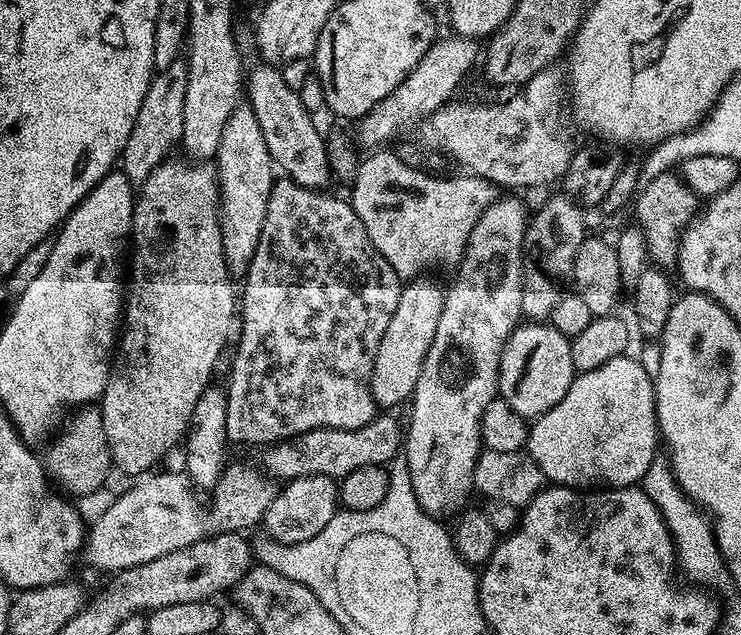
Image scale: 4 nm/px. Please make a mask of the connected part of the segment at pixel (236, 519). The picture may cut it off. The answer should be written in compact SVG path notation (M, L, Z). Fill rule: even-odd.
M248 464L225 465L223 474L212 489L210 504L202 504L196 500L198 495L195 485L187 473L162 472L144 473L137 477L128 490L120 493L105 514L94 520L85 535L82 557L92 566L100 570L110 570L113 574L119 573L134 565L144 565L146 562L160 558L163 554L170 554L173 550L180 550L194 542L206 540L218 533L247 531L254 524L263 521L265 511L269 508L278 491L275 481L266 475L259 467Z

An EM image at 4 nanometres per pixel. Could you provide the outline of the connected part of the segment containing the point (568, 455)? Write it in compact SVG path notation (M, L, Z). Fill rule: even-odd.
M625 354L623 356L619 356L618 358L610 358L610 362L606 362L603 366L598 366L598 370L590 370L589 372L581 372L577 375L576 379L572 382L572 390L566 394L566 398L562 398L562 402L558 402L558 406L554 406L550 410L546 410L546 414L542 414L541 416L535 417L534 423L529 427L528 430L528 442L526 445L526 451L528 455L534 458L534 462L537 466L542 470L542 474L544 475L545 481L551 482L556 486L563 486L565 488L578 488L581 490L599 490L602 488L630 488L636 485L639 485L641 481L644 479L644 475L646 474L646 470L650 470L650 466L654 461L658 458L658 452L656 452L656 444L658 448L658 441L660 440L660 430L656 426L656 385L654 383L654 376L651 371L648 372L643 368L642 365L639 364L636 360L631 360L631 355Z

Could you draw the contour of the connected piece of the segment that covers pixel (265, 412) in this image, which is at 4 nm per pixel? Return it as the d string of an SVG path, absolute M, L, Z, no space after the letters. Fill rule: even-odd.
M280 178L280 179L277 179L277 180L276 180L276 181L275 181L275 183L273 183L273 185L272 185L272 189L271 189L271 190L270 190L270 198L269 198L269 199L268 199L268 201L267 201L267 202L266 202L266 218L265 218L265 219L264 219L264 221L263 221L263 222L262 222L262 234L261 234L261 235L260 235L260 237L259 237L259 238L258 238L258 246L257 246L257 247L256 247L256 253L255 253L255 254L254 254L254 258L253 258L253 259L252 259L252 261L251 261L251 262L250 262L250 266L249 266L249 267L248 267L248 270L247 270L247 273L246 273L246 275L245 275L245 276L244 276L244 277L243 277L243 280L242 280L242 283L244 283L244 292L243 292L243 288L242 288L242 295L241 295L241 296L240 296L240 297L239 297L239 300L238 300L238 316L239 316L239 319L240 319L240 321L239 321L239 324L238 324L238 336L239 336L239 332L240 332L240 341L238 341L238 342L237 342L237 344L236 344L236 357L234 357L234 358L233 358L233 360L232 360L232 373L230 373L230 374L229 374L229 376L228 376L228 384L227 384L227 383L226 383L226 391L227 391L227 393L228 393L228 401L227 401L227 402L226 402L226 434L227 434L227 435L228 435L228 438L229 438L229 441L231 441L231 443L232 443L232 444L233 444L233 445L236 445L236 444L260 444L260 445L259 445L259 446L267 446L267 445L269 445L269 444L279 444L279 443L280 443L280 441L282 441L282 440L291 440L291 439L293 439L293 438L295 438L295 437L298 437L298 436L301 436L301 435L302 435L302 433L304 433L304 432L309 432L309 431L310 431L310 430L314 430L314 429L315 429L315 428L341 428L341 429L342 429L342 430L358 430L358 429L359 429L359 428L361 428L361 427L362 427L362 426L366 426L366 425L367 425L367 424L368 424L368 423L370 423L370 422L371 422L371 421L372 421L372 420L375 420L375 419L376 419L376 417L377 417L377 415L378 415L378 405L377 405L377 402L376 402L376 399L375 399L375 398L374 398L374 394L373 394L373 393L372 393L372 367L373 367L373 366L374 366L374 358L375 358L375 357L376 357L376 355L377 355L377 354L378 354L378 342L382 342L382 334L386 334L386 326L390 326L390 318L394 318L394 310L398 310L398 298L399 298L399 297L400 297L400 290L401 290L401 287L402 287L402 281L401 281L401 280L400 280L400 278L399 278L399 276L398 276L398 274L396 274L396 273L395 273L395 272L394 272L394 267L392 267L392 266L390 266L390 263L389 263L389 262L388 262L388 261L387 261L387 260L386 260L386 258L384 258L384 257L383 257L383 256L382 256L382 254L380 254L380 253L379 253L379 252L378 252L378 250L376 250L376 249L375 249L375 246L374 246L374 243L373 243L373 242L371 242L371 240L370 240L370 236L369 236L369 234L367 234L367 232L366 232L366 228L365 228L365 227L364 227L364 225L363 225L363 224L362 224L362 220L361 220L361 219L360 219L360 218L358 218L358 214L356 214L356 213L355 213L355 211L354 211L354 210L353 210L353 209L352 209L352 206L351 206L351 203L349 203L349 201L348 201L348 200L347 200L347 199L344 199L344 200L339 200L339 198L338 198L338 197L336 197L336 196L331 196L331 194L330 194L330 193L331 193L331 191L328 191L328 190L317 190L317 189L314 189L314 188L303 188L303 187L302 187L302 185L300 185L300 184L296 184L296 183L295 183L295 182L293 182L293 181L292 181L292 180L290 180L290 179L287 179L287 178Z

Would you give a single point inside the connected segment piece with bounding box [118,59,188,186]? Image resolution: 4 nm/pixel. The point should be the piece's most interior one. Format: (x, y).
(157, 129)

